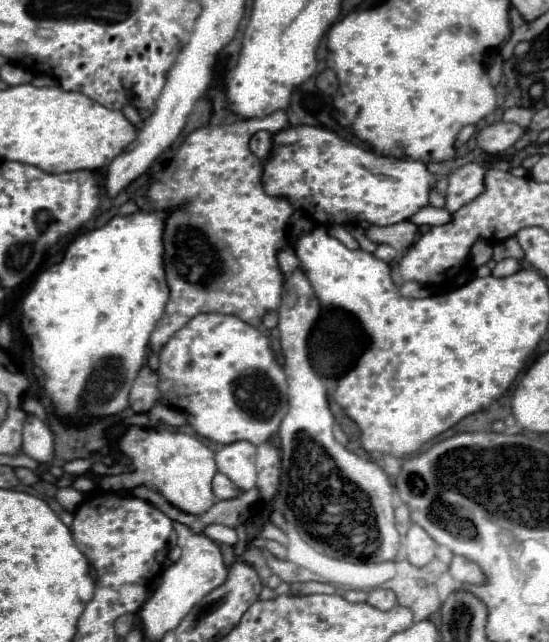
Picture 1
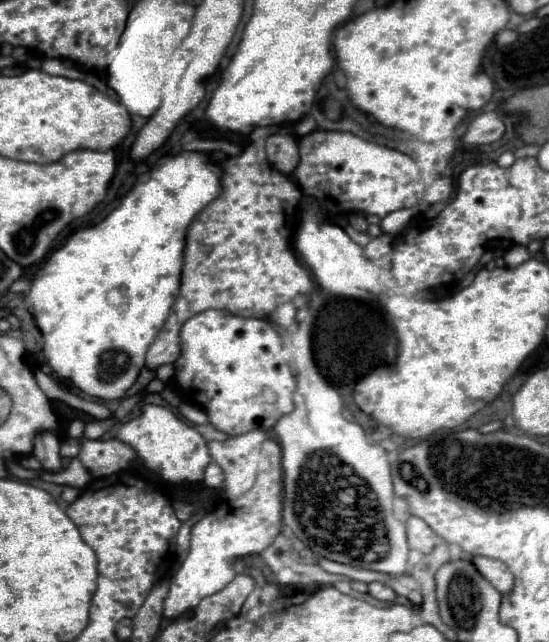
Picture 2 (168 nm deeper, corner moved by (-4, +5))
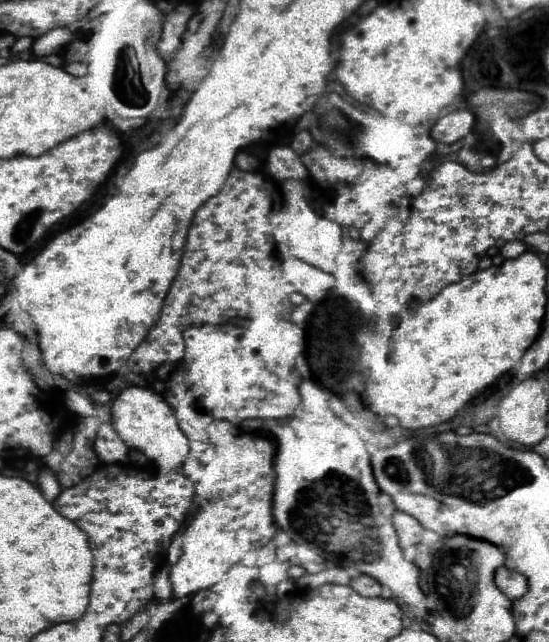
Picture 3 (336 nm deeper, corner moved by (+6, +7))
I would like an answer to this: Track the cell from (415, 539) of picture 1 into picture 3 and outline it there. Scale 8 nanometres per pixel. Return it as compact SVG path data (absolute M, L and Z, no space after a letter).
M396 511L394 517L394 527L398 531L398 539L400 539L400 547L406 549L406 547L412 547L412 545L418 545L422 541L422 533L424 533L424 527L408 513L402 513L402 511Z

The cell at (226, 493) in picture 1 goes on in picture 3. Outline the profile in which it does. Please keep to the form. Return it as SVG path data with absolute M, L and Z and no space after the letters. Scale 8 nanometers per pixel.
M188 457L186 463L182 465L182 473L184 473L186 477L190 477L192 481L200 481L200 475L202 475L202 463L200 463L198 459L194 459L194 457Z

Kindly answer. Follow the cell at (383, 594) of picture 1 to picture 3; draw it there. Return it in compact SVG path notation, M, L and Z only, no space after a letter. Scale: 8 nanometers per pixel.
M358 575L350 587L364 597L382 597L382 585L370 575Z

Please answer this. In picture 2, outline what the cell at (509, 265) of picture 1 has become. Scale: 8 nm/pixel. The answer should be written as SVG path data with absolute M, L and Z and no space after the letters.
M514 245L514 247L510 247L510 249L504 253L504 261L506 261L508 267L516 267L516 265L528 261L530 257L532 257L532 255L530 255L528 249L522 247L522 245Z

